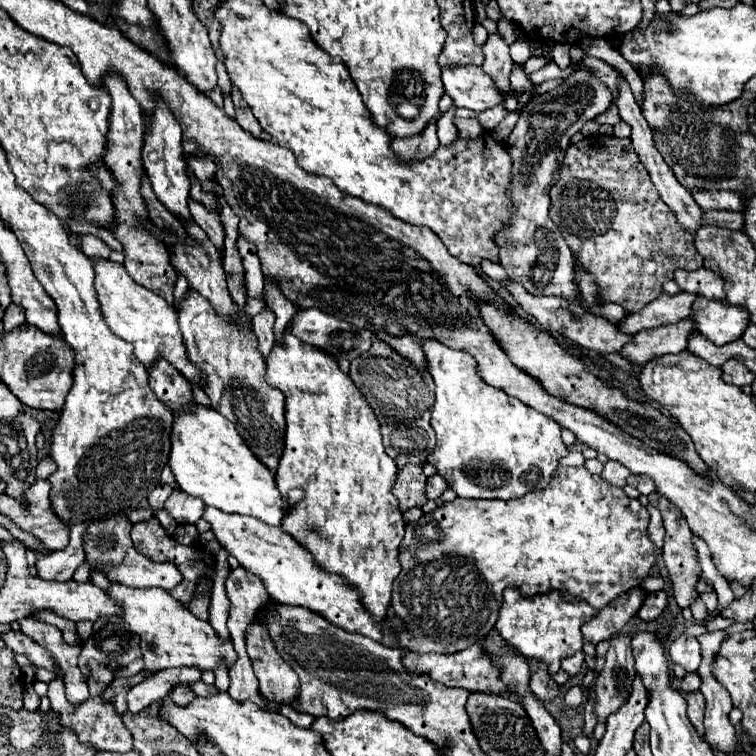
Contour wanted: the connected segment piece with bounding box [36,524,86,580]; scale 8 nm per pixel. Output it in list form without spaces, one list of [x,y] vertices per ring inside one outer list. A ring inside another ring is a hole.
[[[76,524],[70,528],[70,544],[62,550],[48,552],[36,562],[38,576],[44,580],[72,580],[76,568],[86,560],[82,548],[82,536],[86,536],[86,526]]]

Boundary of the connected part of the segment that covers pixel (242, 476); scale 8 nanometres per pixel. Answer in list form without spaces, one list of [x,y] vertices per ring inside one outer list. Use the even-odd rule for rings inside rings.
[[[196,402],[174,410],[174,424],[170,434],[170,468],[182,492],[198,496],[206,506],[220,508],[232,514],[254,516],[270,526],[280,526],[286,502],[282,500],[274,476],[250,452],[234,424],[218,410]]]

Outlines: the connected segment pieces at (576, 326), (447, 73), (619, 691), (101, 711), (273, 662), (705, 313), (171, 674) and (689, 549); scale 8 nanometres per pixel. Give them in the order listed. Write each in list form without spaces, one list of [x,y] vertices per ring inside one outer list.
[[[508,280],[506,282],[506,290],[514,296],[514,300],[524,308],[524,312],[532,318],[536,318],[536,322],[548,330],[548,332],[556,332],[564,338],[570,338],[572,342],[584,346],[584,348],[590,348],[594,352],[604,352],[604,354],[610,354],[610,352],[618,352],[632,336],[628,334],[622,334],[618,332],[618,328],[604,320],[604,318],[598,318],[598,316],[592,316],[588,314],[578,302],[568,302],[566,298],[550,298],[550,296],[534,296],[530,292],[526,292],[522,288],[522,284],[514,282],[514,280]]]
[[[450,66],[442,68],[442,82],[454,106],[472,112],[484,112],[504,100],[492,78],[480,66]]]
[[[618,634],[610,640],[604,670],[594,682],[594,714],[598,722],[606,722],[610,714],[614,714],[618,708],[622,708],[622,704],[626,704],[626,700],[630,698],[634,676],[636,670],[630,652],[630,636]]]
[[[54,678],[48,684],[48,698],[50,698],[50,710],[58,716],[58,722],[64,728],[72,728],[74,734],[78,736],[78,740],[82,744],[92,744],[98,752],[118,752],[118,754],[126,754],[132,750],[132,736],[126,730],[126,726],[122,724],[120,714],[114,712],[112,704],[106,704],[102,700],[102,696],[90,696],[86,702],[74,706],[66,700],[64,696],[64,684],[60,678]]]
[[[252,622],[246,632],[246,650],[254,664],[264,698],[274,702],[290,702],[298,696],[298,676],[284,660],[280,660],[266,628],[258,622]]]
[[[696,298],[688,318],[694,320],[696,328],[716,346],[738,340],[750,322],[744,308],[708,298]]]
[[[168,668],[168,670],[162,670],[162,672],[156,672],[154,676],[142,680],[140,684],[136,684],[128,694],[126,694],[126,700],[128,700],[128,712],[136,714],[140,712],[142,708],[150,706],[152,702],[164,698],[166,694],[172,692],[174,684],[180,684],[180,682],[194,682],[194,680],[200,680],[200,672],[198,668]]]
[[[652,492],[650,496],[650,502],[654,502],[654,506],[660,510],[662,518],[664,518],[664,528],[666,528],[666,538],[664,538],[664,552],[662,552],[662,560],[670,572],[670,580],[672,580],[672,590],[674,590],[674,600],[678,602],[680,608],[690,608],[690,604],[700,596],[696,586],[698,586],[698,580],[700,580],[700,574],[702,574],[702,568],[700,568],[700,560],[698,560],[698,552],[696,552],[696,546],[692,542],[692,532],[684,520],[684,516],[676,510],[676,506],[660,496],[658,492]]]

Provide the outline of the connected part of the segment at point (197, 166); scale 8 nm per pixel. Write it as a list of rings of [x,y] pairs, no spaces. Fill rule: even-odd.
[[[188,156],[188,158],[184,158],[184,160],[186,160],[188,168],[192,170],[192,174],[200,180],[200,184],[202,184],[204,190],[214,190],[214,192],[220,190],[220,186],[214,184],[214,170],[216,170],[216,164],[214,164],[214,160],[212,160],[210,156],[206,156],[206,158]]]

